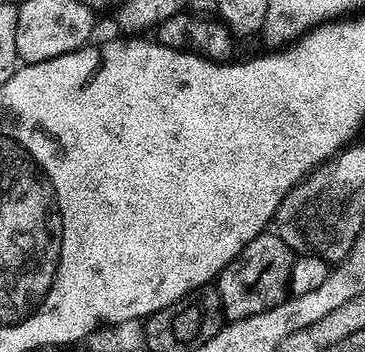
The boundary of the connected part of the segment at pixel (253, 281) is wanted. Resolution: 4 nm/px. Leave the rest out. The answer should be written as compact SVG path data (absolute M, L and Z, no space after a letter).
M265 233L254 237L254 241L250 241L250 245L243 247L238 258L226 264L214 283L216 290L220 292L220 300L224 305L225 320L254 317L254 313L262 313L289 298L290 288L288 282L291 279L293 258L292 248L286 246L281 241L280 236L275 233Z

